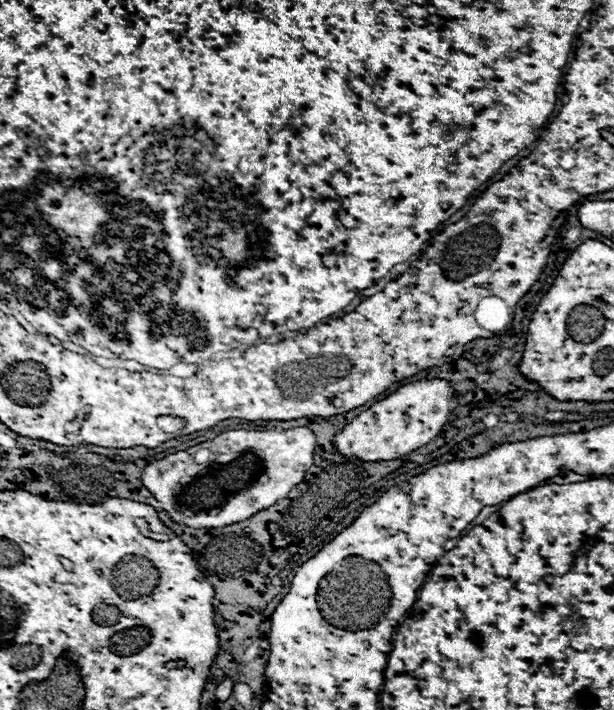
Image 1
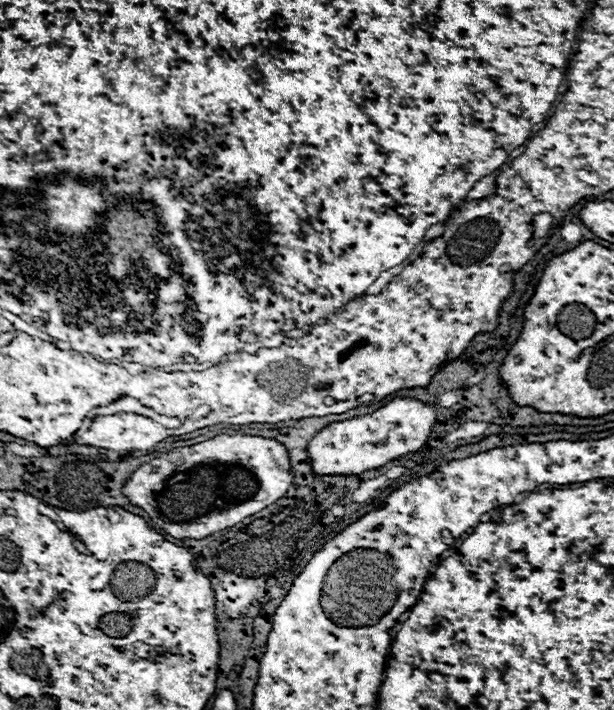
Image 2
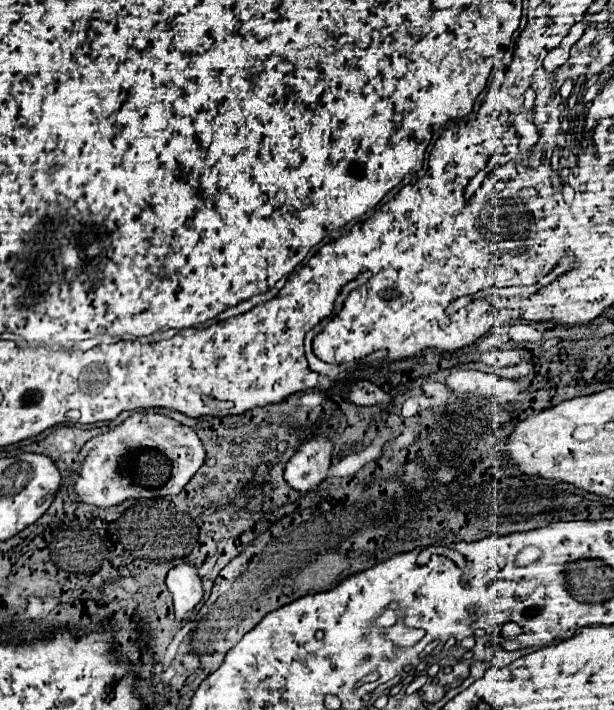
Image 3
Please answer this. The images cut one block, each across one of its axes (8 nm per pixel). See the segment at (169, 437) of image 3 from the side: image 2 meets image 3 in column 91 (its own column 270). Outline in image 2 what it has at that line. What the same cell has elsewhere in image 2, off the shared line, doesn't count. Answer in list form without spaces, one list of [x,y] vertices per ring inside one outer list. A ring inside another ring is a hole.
[[[220,434],[194,446],[174,448],[138,466],[122,486],[122,494],[170,536],[202,540],[274,504],[290,484],[288,454],[280,442],[262,436]]]

